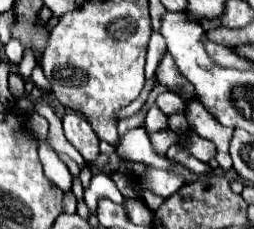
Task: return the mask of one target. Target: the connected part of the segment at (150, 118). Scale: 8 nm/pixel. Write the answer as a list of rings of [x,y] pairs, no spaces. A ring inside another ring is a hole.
[[[152,105],[146,119],[144,119],[146,131],[150,133],[150,131],[158,131],[158,129],[168,129],[168,117],[166,117],[166,121],[162,121],[162,117],[166,117],[166,115],[156,105]]]

